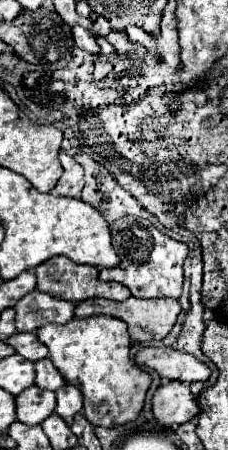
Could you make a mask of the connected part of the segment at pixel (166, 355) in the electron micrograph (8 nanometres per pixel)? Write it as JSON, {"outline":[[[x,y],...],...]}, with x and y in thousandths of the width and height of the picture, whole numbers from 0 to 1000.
{"outline":[[[614,773],[588,791],[596,809],[623,818],[667,818],[719,844],[789,844],[789,849],[851,849],[851,844],[912,844],[921,818],[877,804],[868,796],[781,782],[763,773]]]}

